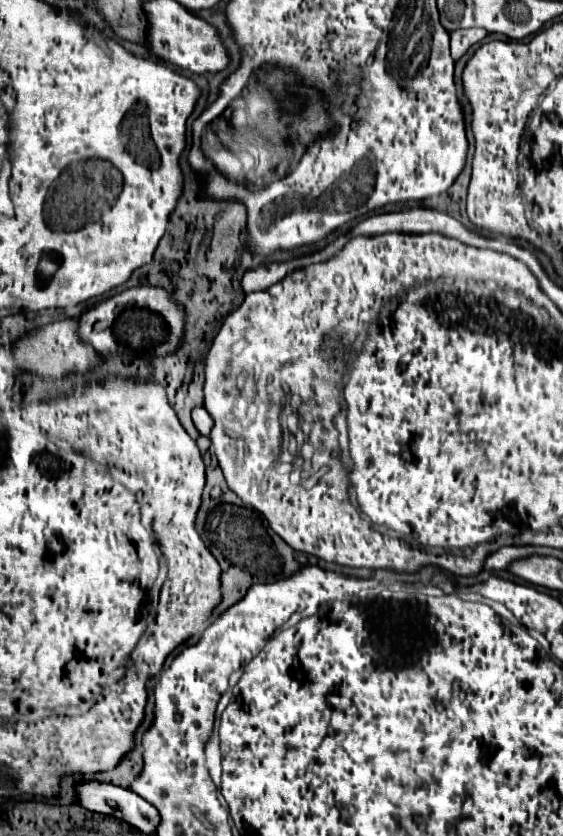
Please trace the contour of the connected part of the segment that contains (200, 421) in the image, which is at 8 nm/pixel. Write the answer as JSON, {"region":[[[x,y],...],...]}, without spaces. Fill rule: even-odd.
{"region":[[[204,406],[194,408],[192,420],[194,420],[194,424],[196,424],[196,428],[198,428],[198,432],[200,432],[202,436],[210,436],[210,430],[212,430],[212,426],[214,426],[214,420],[212,420],[212,416],[208,414],[208,410],[206,410]]]}

